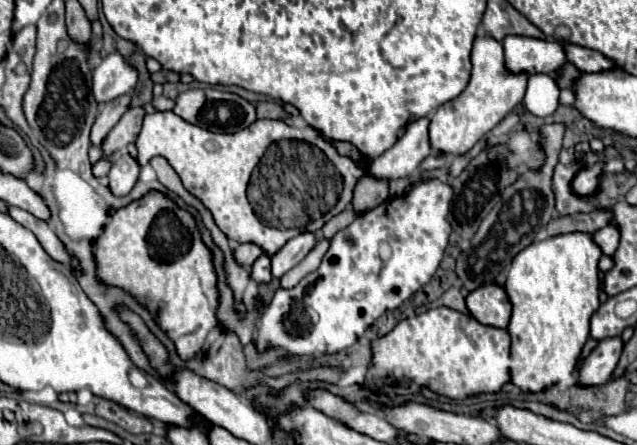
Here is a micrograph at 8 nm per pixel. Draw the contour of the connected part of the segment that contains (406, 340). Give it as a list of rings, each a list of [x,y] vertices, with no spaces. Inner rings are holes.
[[[449,307],[429,309],[425,313],[399,321],[393,331],[371,343],[371,365],[367,369],[363,385],[365,389],[381,391],[381,395],[387,397],[411,395],[421,387],[429,387],[431,391],[457,401],[481,393],[497,393],[509,381],[509,345],[511,337],[505,329],[481,325],[471,315],[453,311]]]

